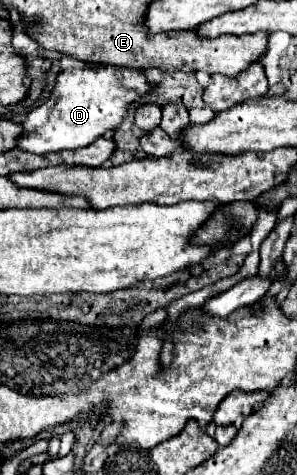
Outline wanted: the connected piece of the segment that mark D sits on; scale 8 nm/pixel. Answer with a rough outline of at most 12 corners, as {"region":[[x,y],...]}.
{"region":[[140,71],[58,75],[22,123],[30,153],[80,149],[116,131],[152,83]]}

